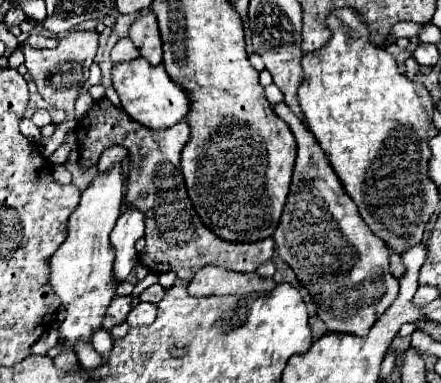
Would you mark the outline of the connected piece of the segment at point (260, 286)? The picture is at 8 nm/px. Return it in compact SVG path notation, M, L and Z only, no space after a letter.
M204 265L198 269L188 283L188 293L194 297L206 295L248 295L248 293L264 293L274 289L274 279L262 279L256 273L238 273L228 271L218 265Z

